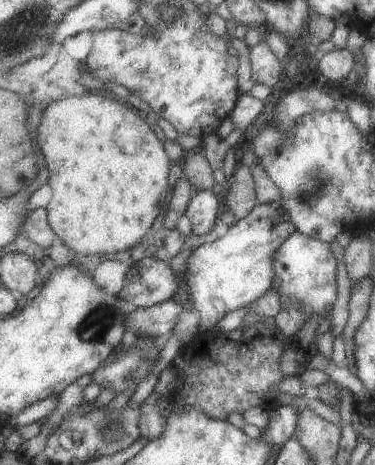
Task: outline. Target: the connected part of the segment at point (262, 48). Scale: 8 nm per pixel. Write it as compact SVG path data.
M262 38L255 46L250 47L250 61L252 63L252 81L254 84L266 84L271 88L282 79L282 63L272 51L266 39Z

